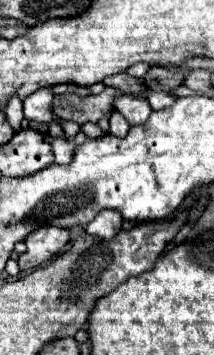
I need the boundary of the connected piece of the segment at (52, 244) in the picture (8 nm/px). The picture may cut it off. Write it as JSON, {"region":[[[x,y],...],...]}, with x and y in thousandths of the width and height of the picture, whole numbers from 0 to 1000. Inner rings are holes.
{"region":[[[178,642],[178,654],[140,654],[121,665],[131,704],[93,715],[84,744],[103,766],[140,766],[196,744],[215,744],[234,727],[252,727],[308,687],[327,682],[327,654],[308,642]]]}

